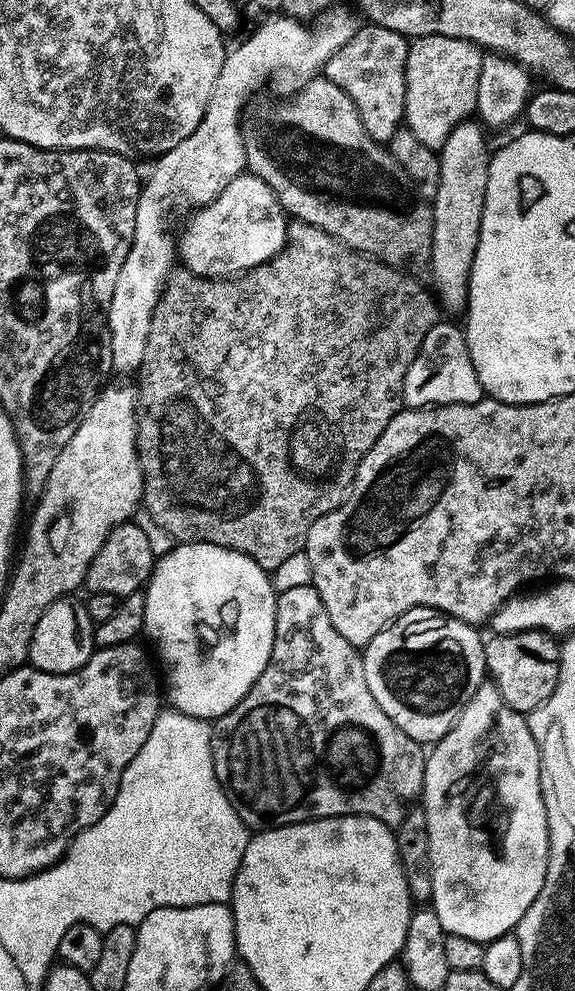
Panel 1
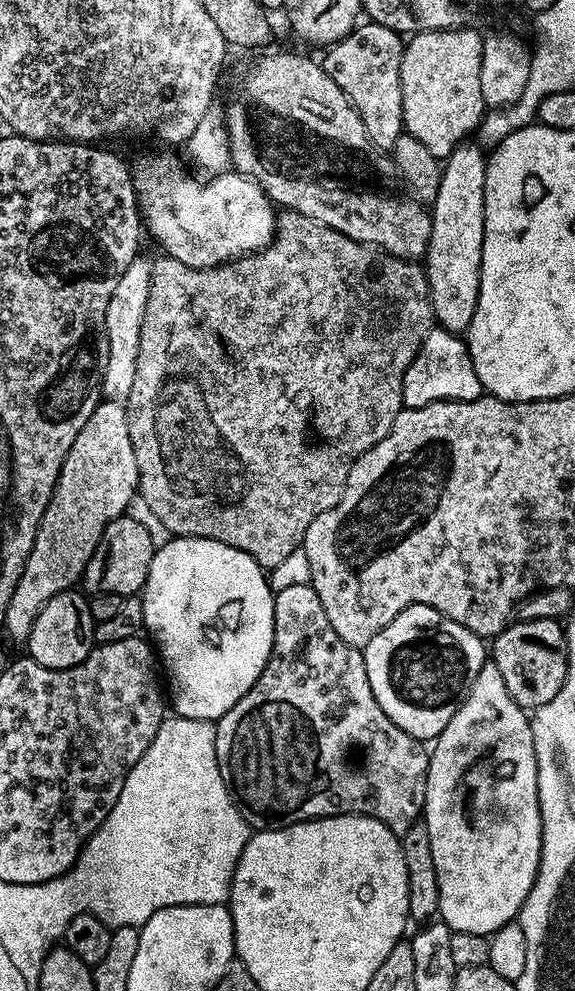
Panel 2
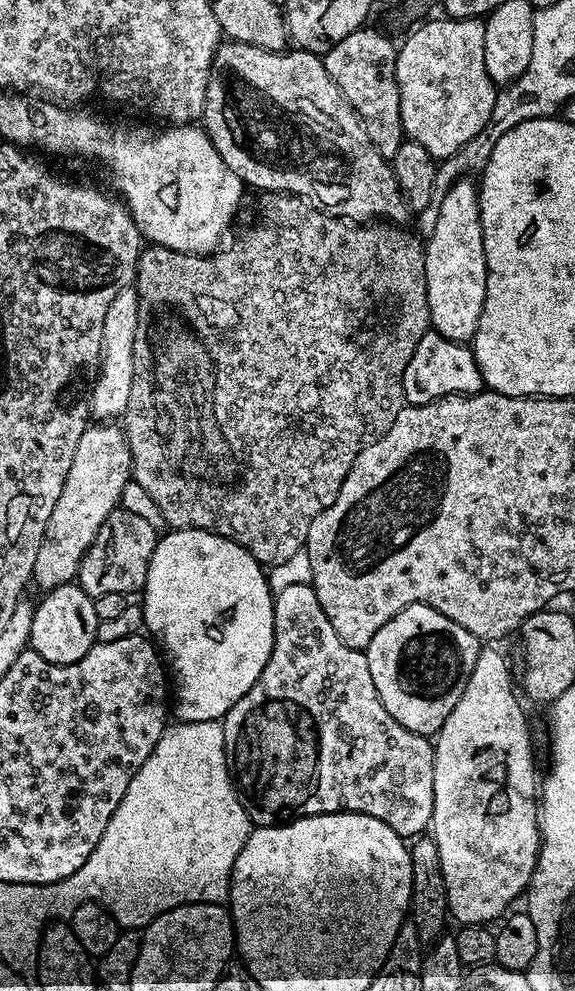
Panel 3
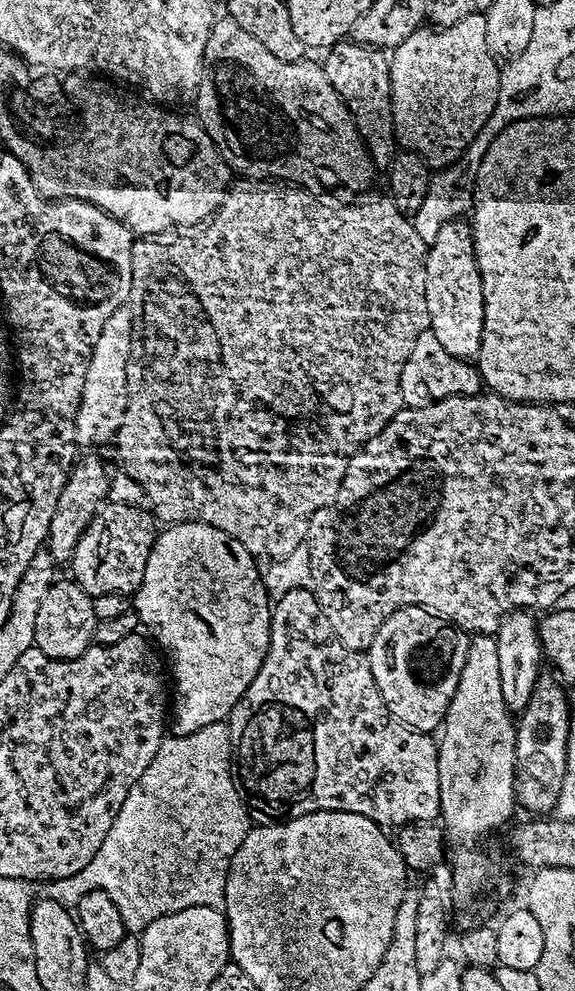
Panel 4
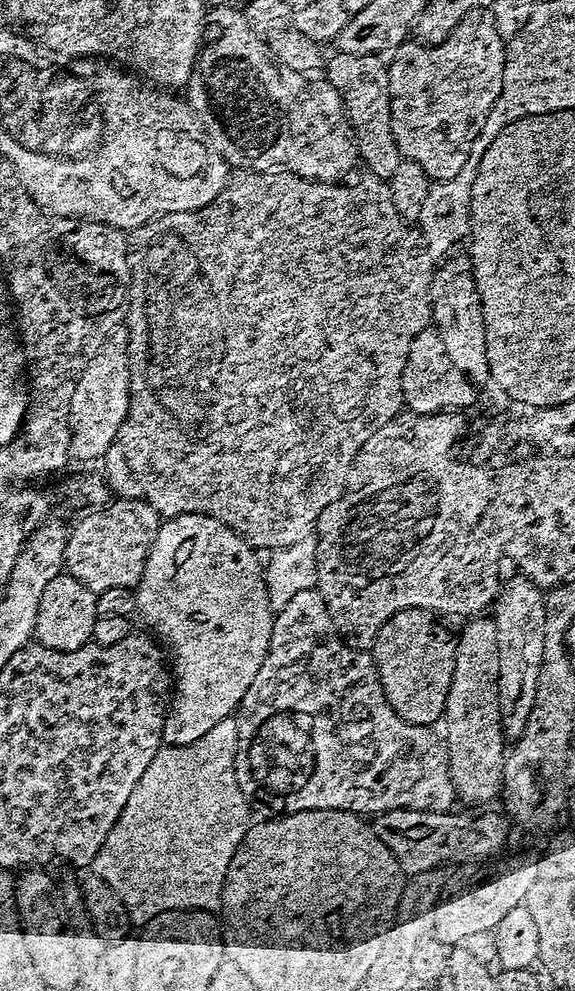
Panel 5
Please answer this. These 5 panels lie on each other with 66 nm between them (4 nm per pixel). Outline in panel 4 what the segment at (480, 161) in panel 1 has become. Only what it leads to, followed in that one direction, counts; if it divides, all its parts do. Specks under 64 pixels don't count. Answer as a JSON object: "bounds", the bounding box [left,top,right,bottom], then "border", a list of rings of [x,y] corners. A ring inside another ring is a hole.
{"bounds":[426,219,484,362],"border":[[[467,219],[446,222],[446,226],[438,230],[438,238],[434,238],[434,242],[428,245],[426,310],[430,331],[449,354],[469,362],[479,357],[484,329],[484,295],[474,254],[472,225]]]}

